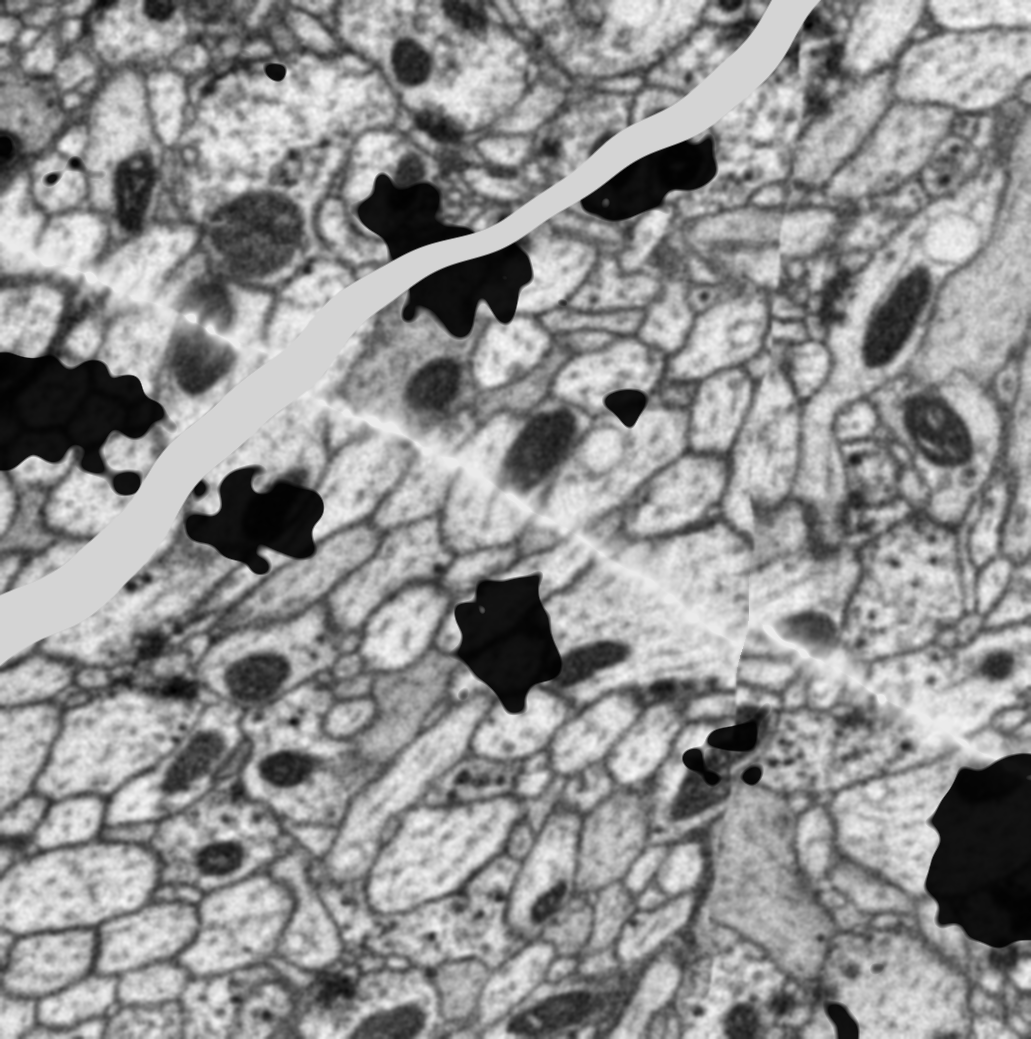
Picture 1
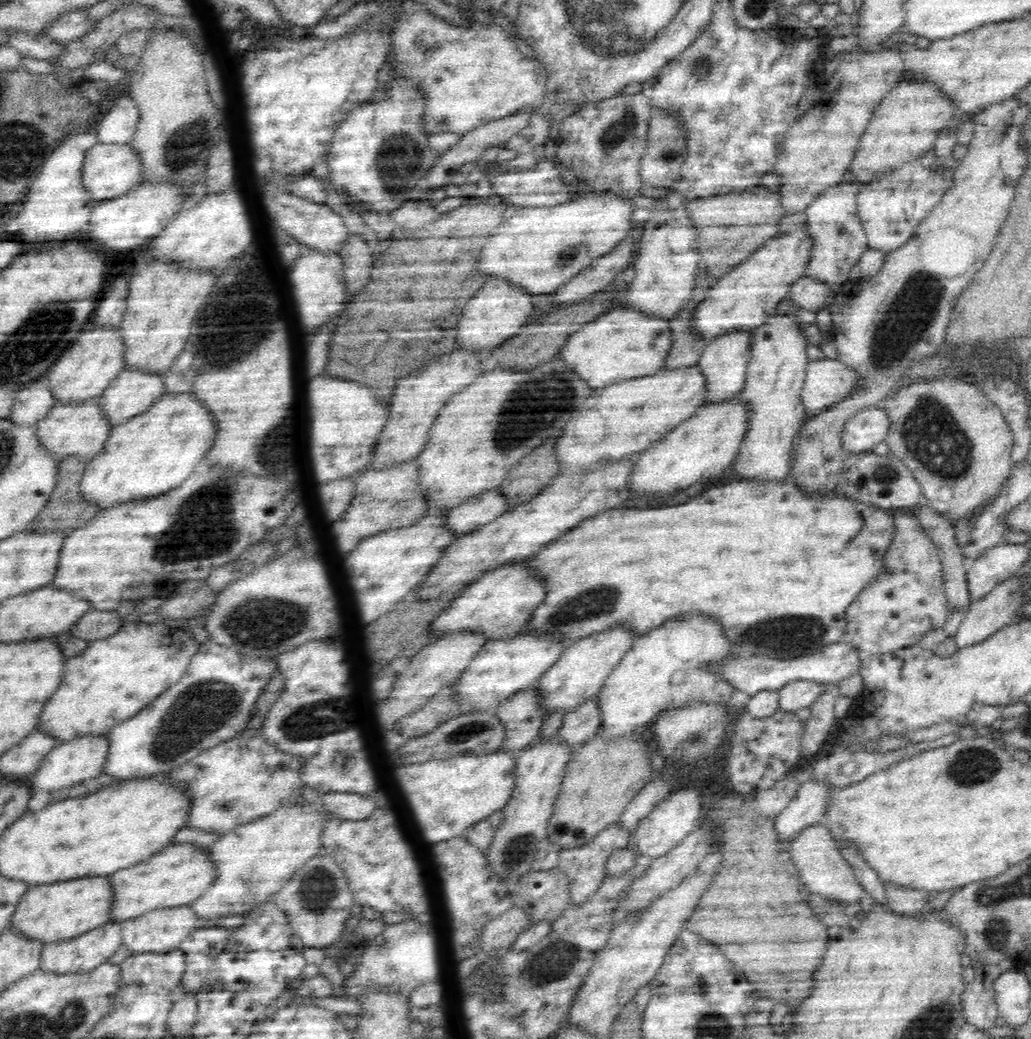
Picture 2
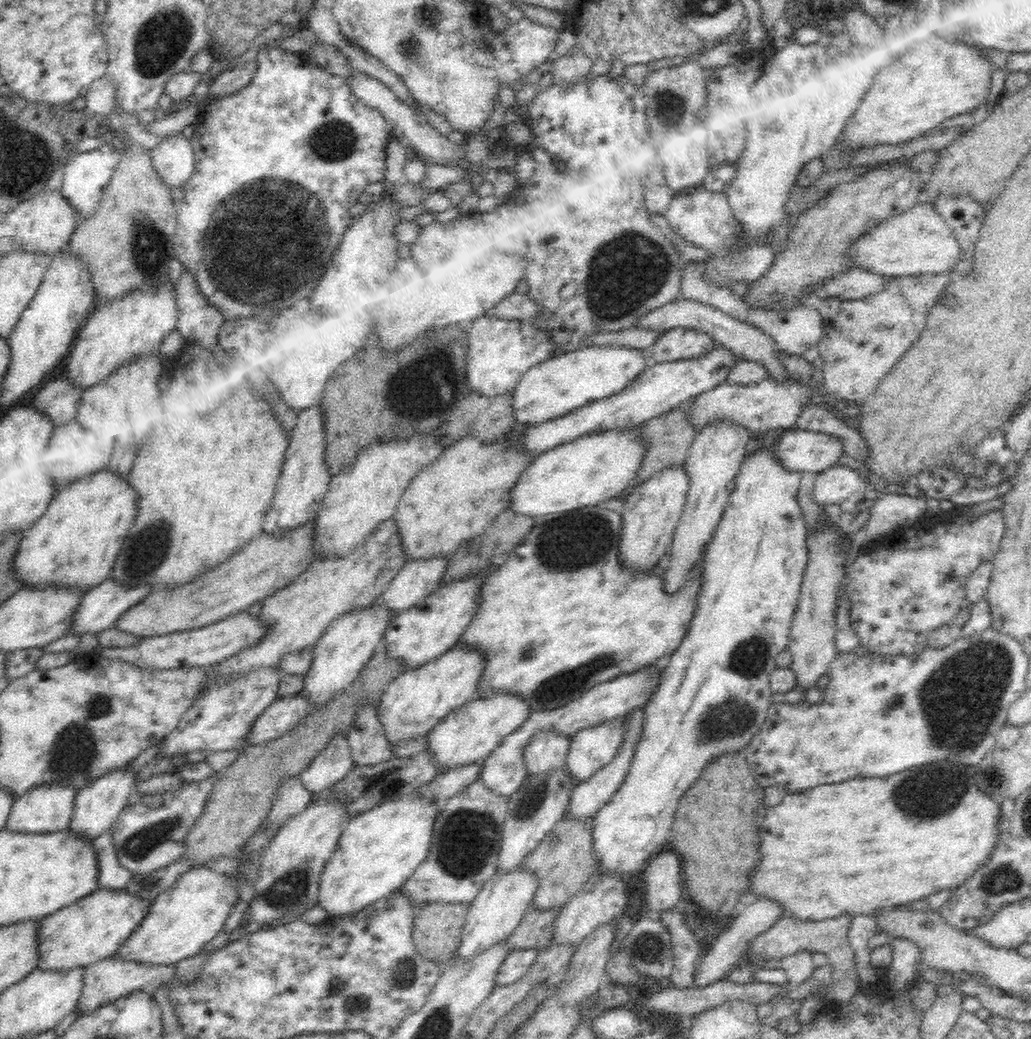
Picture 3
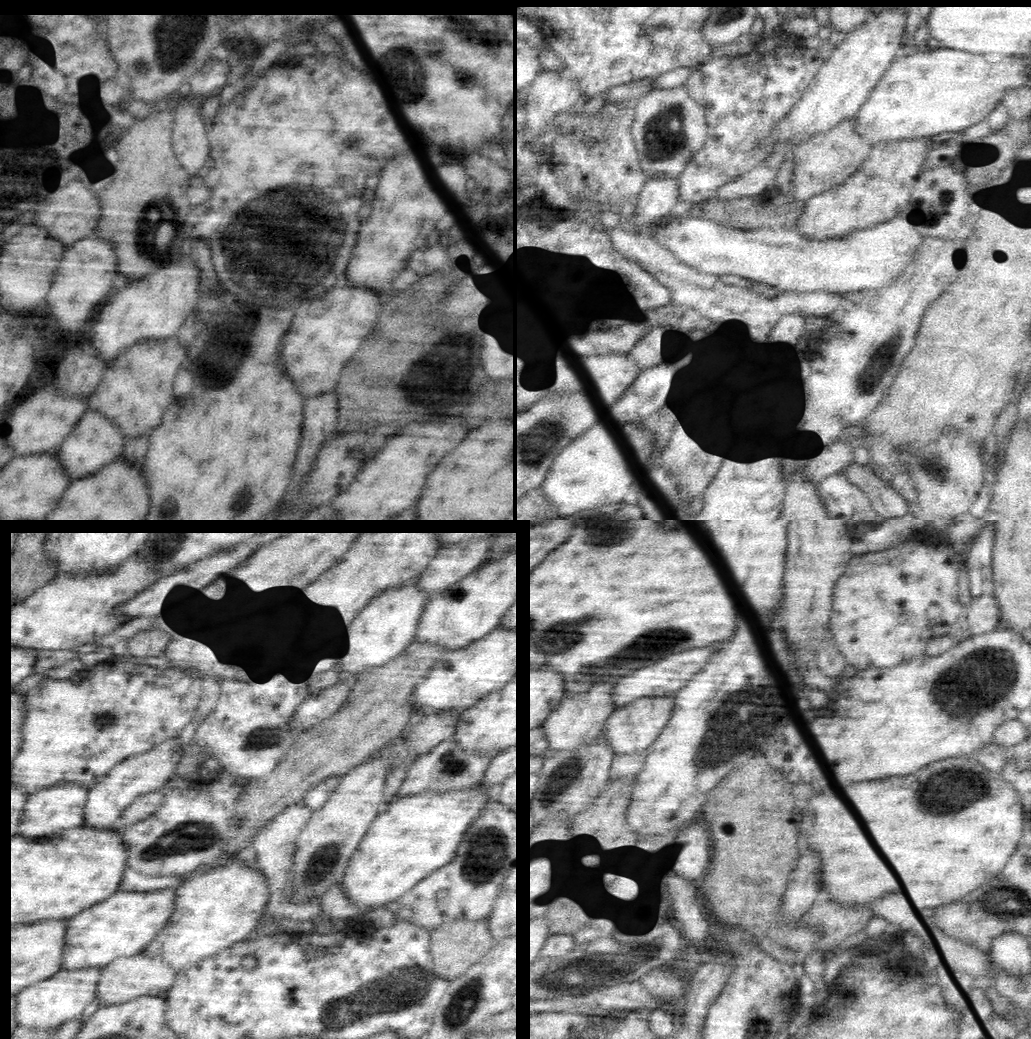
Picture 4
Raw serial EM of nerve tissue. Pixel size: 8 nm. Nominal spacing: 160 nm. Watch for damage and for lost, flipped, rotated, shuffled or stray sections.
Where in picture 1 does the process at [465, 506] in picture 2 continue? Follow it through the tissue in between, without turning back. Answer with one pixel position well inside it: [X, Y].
[467, 572]

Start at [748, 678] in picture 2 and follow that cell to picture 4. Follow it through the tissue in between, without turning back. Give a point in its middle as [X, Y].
[669, 675]

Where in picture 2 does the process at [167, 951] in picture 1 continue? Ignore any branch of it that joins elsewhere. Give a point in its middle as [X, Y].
[180, 874]

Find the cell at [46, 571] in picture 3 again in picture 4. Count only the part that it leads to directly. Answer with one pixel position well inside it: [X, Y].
[102, 515]

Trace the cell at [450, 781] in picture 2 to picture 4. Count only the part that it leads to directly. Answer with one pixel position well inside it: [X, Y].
[417, 834]

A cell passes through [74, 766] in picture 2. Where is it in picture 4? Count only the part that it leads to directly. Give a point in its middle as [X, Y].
[61, 806]

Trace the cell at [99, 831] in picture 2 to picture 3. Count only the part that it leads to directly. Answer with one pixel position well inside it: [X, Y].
[9, 878]

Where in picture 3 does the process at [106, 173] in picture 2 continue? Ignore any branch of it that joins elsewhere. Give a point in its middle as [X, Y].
[46, 223]

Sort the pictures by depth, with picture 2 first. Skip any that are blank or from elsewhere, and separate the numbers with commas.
2, 1, 4, 3

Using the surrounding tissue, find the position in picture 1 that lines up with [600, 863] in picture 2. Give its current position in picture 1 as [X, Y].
[630, 886]

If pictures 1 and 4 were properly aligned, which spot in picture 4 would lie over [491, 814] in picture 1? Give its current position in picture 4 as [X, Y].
[496, 784]

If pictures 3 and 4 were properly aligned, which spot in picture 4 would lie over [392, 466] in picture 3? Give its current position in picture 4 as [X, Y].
[395, 476]

